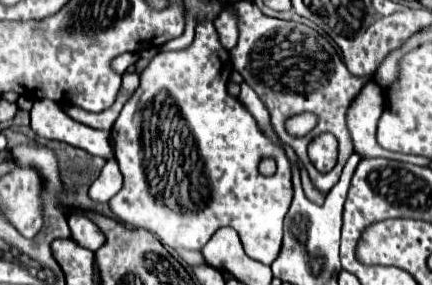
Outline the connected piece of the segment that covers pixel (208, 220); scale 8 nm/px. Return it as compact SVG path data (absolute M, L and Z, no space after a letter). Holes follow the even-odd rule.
M205 21L205 23L199 23L197 29L195 29L195 41L191 43L191 47L187 49L181 49L181 51L159 51L151 61L149 65L143 69L143 73L139 75L141 81L139 81L139 87L135 89L135 93L129 97L129 101L125 103L125 107L121 109L115 125L113 125L113 135L111 135L111 141L113 141L113 151L115 151L115 159L119 163L119 169L123 173L123 189L109 201L111 205L111 211L115 213L115 217L127 225L133 225L133 227L143 227L151 233L157 233L157 239L165 245L165 247L171 247L171 249L191 249L191 251L201 251L201 247L211 239L211 235L223 227L223 225L229 225L233 227L237 233L239 233L239 239L243 243L243 249L245 253L263 263L263 265L271 265L279 251L281 251L281 239L283 239L283 217L287 215L289 211L289 205L291 205L291 199L293 199L293 187L291 187L291 163L283 151L281 145L275 145L257 125L255 117L247 111L247 107L233 95L227 93L227 81L229 81L229 75L231 75L231 63L229 63L229 57L227 57L227 49L221 47L219 43L219 37L217 37L217 31L213 27L213 23ZM141 135L153 135L153 151L149 151L149 155L153 155L153 187L149 187L149 171L145 171L145 143L141 143ZM265 157L271 157L275 159L277 163L277 173L273 177L263 177L259 171L257 171L257 165L261 159Z

